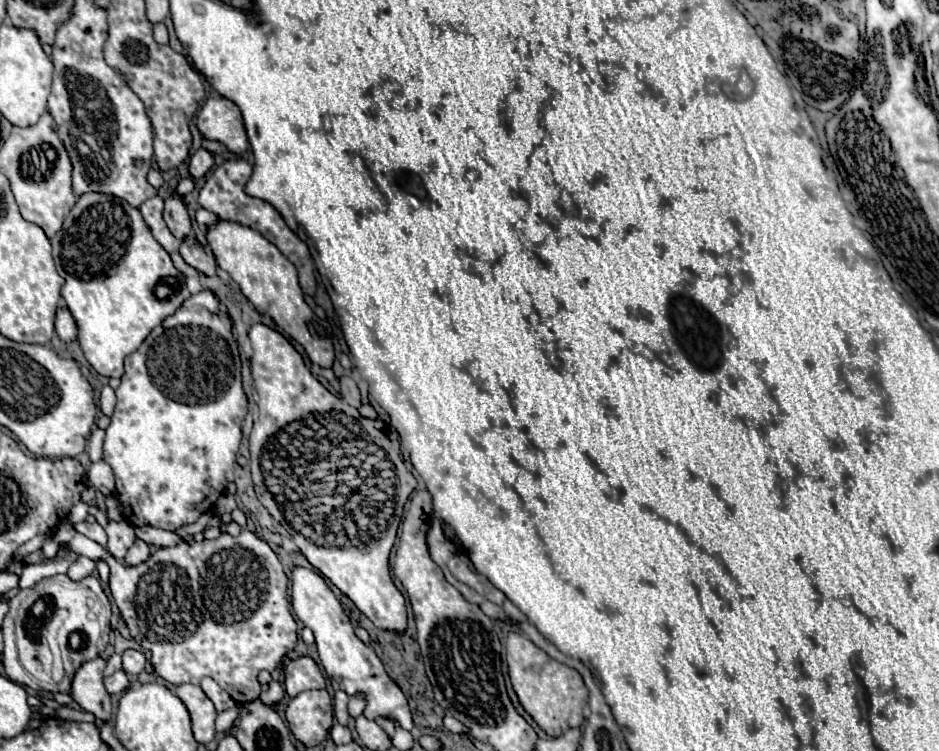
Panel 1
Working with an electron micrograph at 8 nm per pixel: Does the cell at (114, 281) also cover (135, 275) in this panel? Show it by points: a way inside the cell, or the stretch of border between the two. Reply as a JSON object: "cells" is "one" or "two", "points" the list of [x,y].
{"cells":"one","points":[[139,279]]}

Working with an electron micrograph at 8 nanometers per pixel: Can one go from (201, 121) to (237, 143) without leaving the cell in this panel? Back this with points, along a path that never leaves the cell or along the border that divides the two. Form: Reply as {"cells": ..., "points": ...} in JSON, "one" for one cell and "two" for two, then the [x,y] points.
{"cells":"one","points":[[218,132]]}

